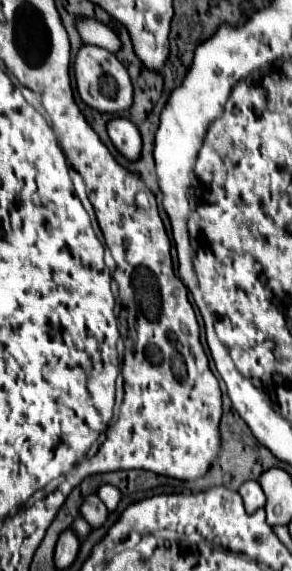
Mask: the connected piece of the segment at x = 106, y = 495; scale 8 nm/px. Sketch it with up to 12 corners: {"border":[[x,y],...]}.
{"border":[[103,485],[97,491],[99,499],[109,511],[121,501],[119,489],[113,485]]}

